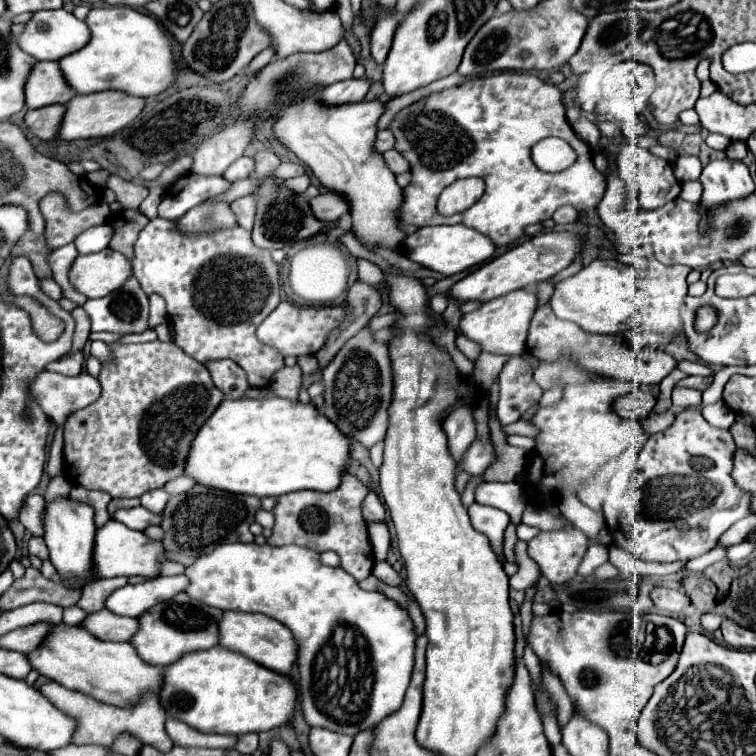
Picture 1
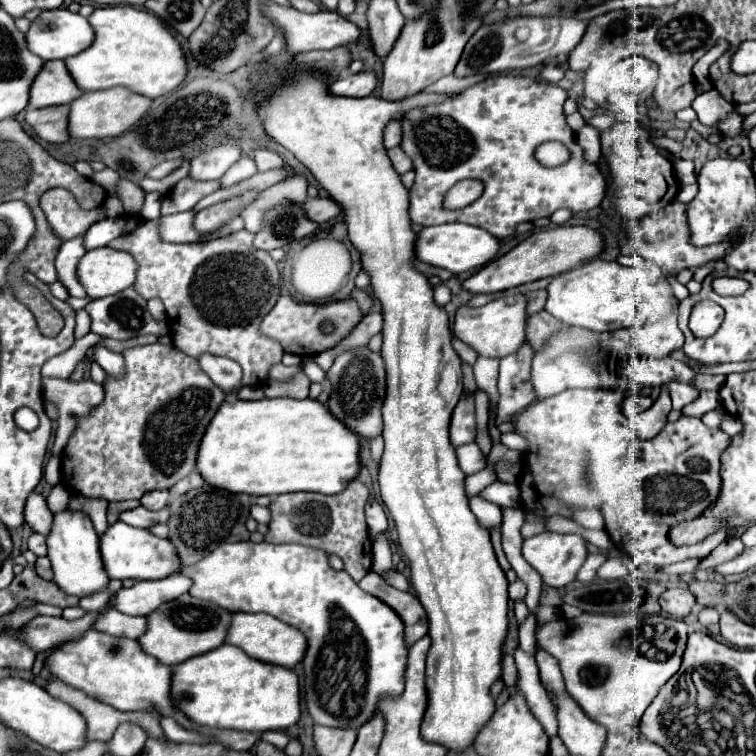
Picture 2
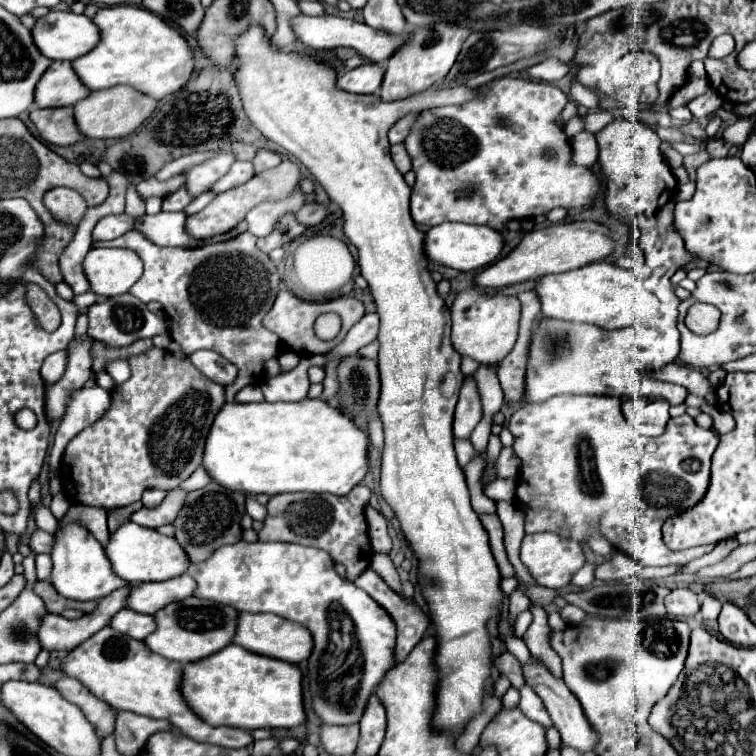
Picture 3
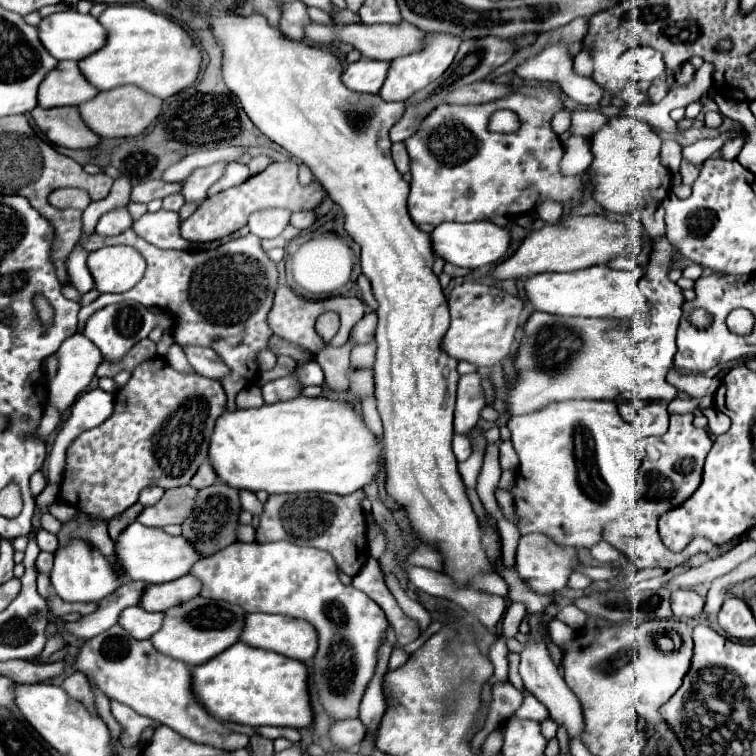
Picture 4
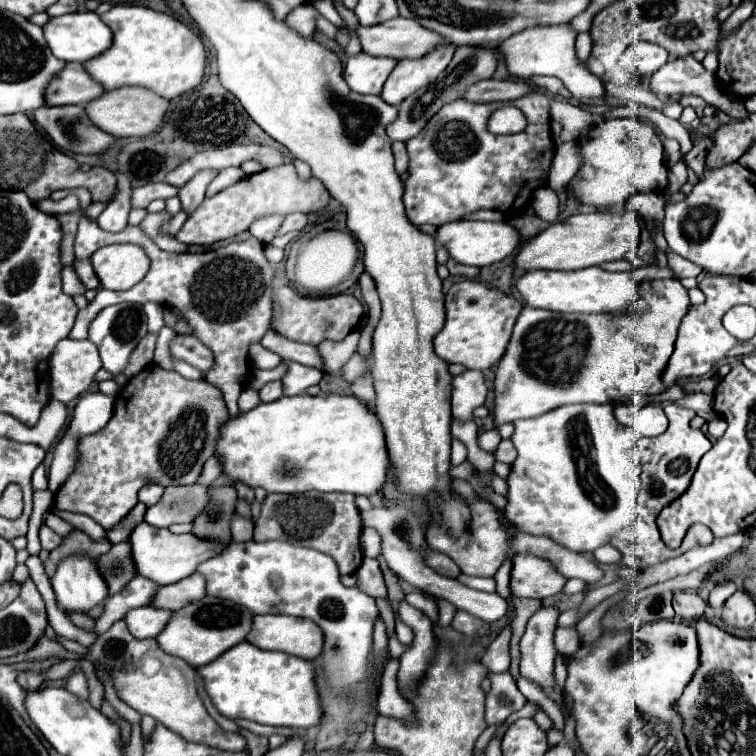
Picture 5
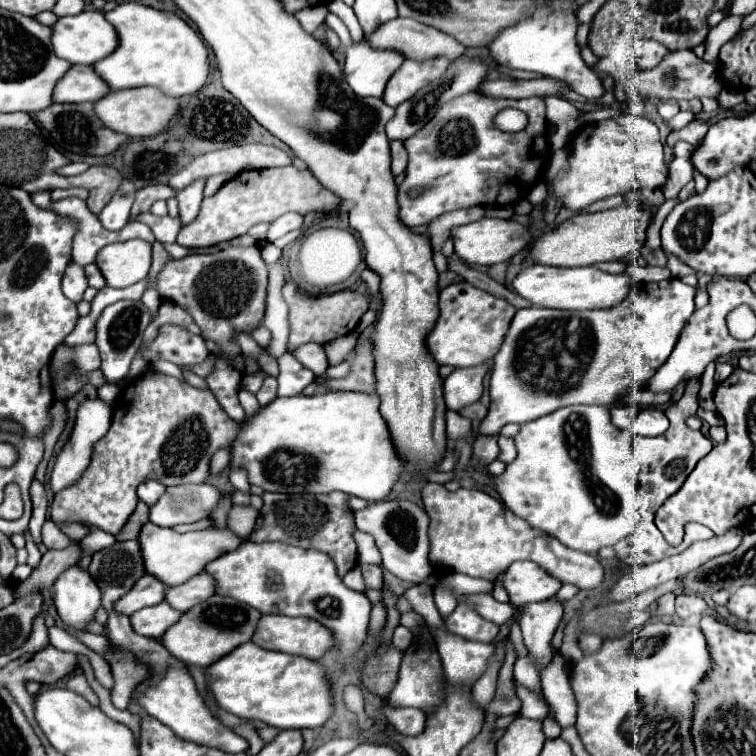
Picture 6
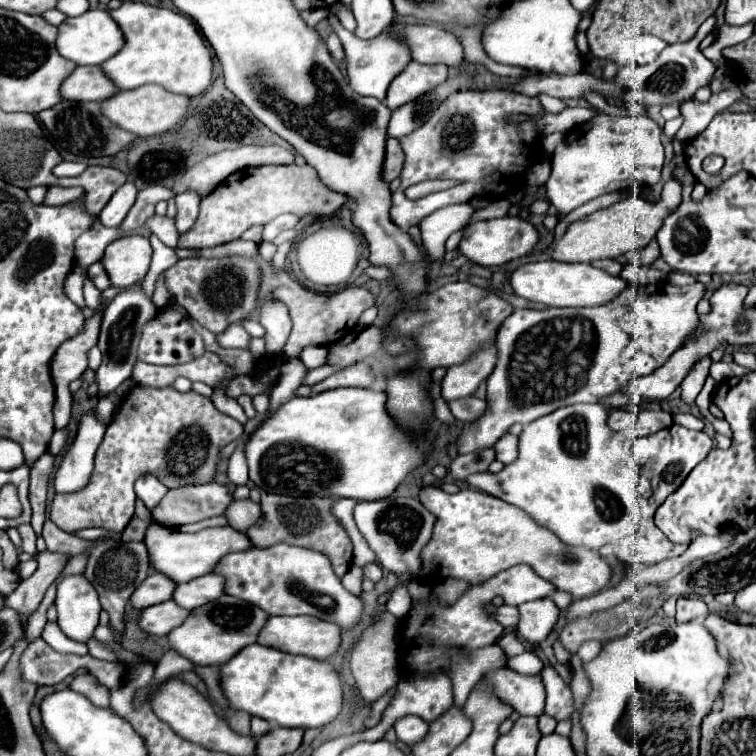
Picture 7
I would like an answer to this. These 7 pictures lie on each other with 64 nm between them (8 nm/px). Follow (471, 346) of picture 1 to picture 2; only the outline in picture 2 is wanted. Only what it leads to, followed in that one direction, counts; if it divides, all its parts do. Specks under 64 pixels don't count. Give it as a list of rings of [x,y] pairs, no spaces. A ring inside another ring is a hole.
[[[454,338],[454,342],[452,342],[452,346],[454,346],[454,350],[458,352],[458,356],[462,358],[462,362],[466,362],[468,366],[472,366],[472,364],[476,362],[476,358],[478,358],[478,356],[476,356],[476,352],[474,352],[470,346],[462,344],[462,342],[460,342],[460,340],[456,340],[456,338]]]

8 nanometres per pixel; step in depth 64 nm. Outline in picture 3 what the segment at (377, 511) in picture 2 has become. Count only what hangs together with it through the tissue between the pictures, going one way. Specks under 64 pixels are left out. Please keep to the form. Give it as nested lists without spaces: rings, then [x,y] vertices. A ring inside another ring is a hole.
[[[366,508],[366,520],[368,520],[368,534],[370,534],[370,544],[372,550],[378,552],[390,552],[392,548],[392,540],[388,536],[388,528],[386,528],[386,520],[372,508]]]

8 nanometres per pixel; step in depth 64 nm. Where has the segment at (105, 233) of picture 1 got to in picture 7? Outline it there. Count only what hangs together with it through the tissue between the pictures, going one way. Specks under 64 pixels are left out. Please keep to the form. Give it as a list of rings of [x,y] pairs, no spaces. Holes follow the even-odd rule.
[[[132,182],[122,184],[114,192],[114,196],[110,198],[110,202],[104,206],[104,210],[100,212],[100,222],[104,226],[108,226],[108,228],[120,226],[120,222],[126,218],[128,210],[132,208],[132,204],[136,200],[136,194],[138,194],[138,190],[136,190],[136,186]]]

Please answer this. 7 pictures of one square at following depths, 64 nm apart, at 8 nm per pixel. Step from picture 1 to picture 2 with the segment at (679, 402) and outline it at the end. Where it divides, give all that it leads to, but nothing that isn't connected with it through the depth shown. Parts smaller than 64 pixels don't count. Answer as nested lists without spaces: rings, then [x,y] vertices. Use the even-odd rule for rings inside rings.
[[[680,382],[666,384],[666,390],[668,390],[668,394],[672,398],[672,406],[676,410],[682,410],[686,404],[690,404],[692,400],[698,398],[698,392],[694,388],[690,388],[688,384],[680,384]]]

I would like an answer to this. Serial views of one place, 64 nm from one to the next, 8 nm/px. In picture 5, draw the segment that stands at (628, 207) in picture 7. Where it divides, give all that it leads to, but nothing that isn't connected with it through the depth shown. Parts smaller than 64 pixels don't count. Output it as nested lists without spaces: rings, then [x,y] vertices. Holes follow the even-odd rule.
[[[684,158],[670,168],[668,180],[670,180],[668,182],[668,194],[678,192],[686,184],[686,180],[688,180],[688,164],[686,164]],[[626,208],[624,212],[592,212],[576,214],[570,220],[554,222],[530,242],[526,242],[516,256],[514,264],[522,270],[580,270],[588,266],[598,266],[602,262],[620,260],[630,250],[638,248],[642,234],[642,220],[636,210]]]

